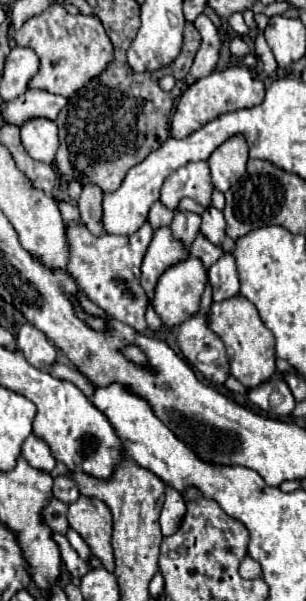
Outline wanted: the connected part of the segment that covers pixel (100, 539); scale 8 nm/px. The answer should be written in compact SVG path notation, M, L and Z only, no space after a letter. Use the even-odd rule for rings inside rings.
M79 497L69 505L67 513L71 529L75 529L91 547L93 555L103 561L109 572L115 570L113 547L111 547L111 511L109 507L91 497Z

